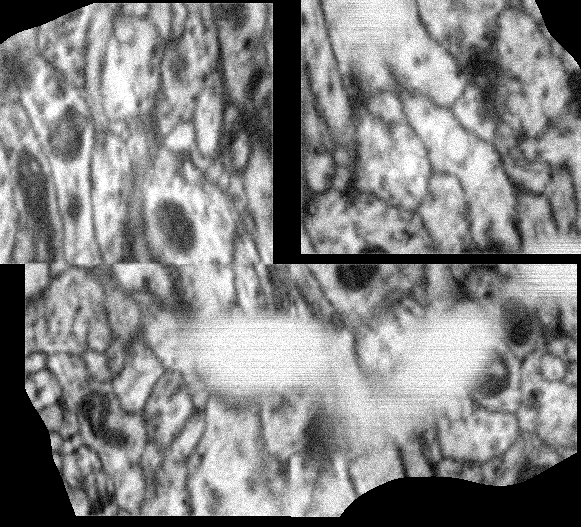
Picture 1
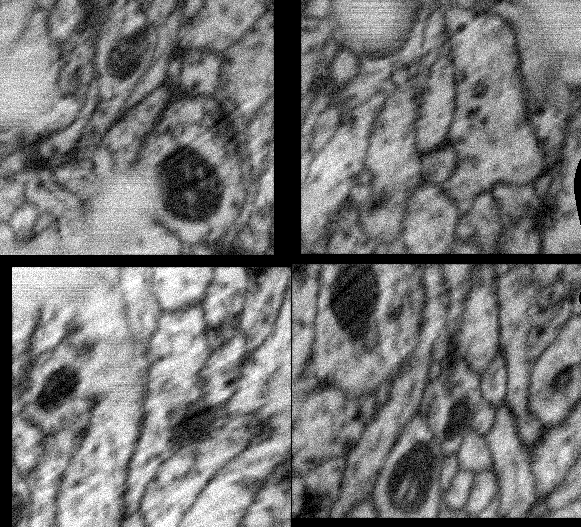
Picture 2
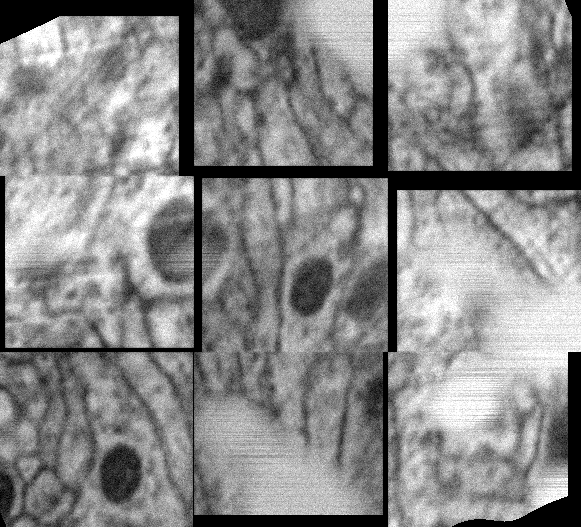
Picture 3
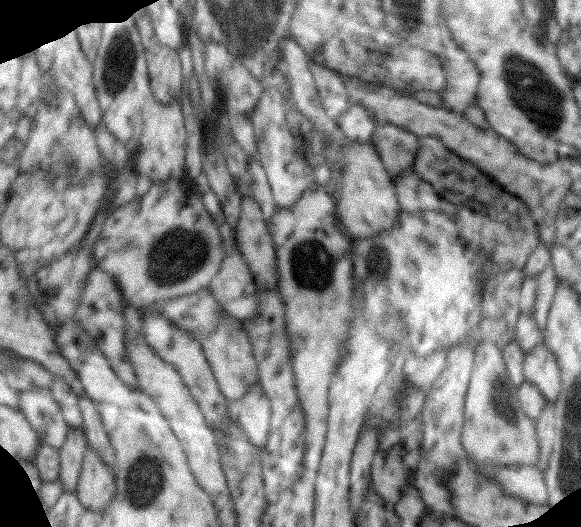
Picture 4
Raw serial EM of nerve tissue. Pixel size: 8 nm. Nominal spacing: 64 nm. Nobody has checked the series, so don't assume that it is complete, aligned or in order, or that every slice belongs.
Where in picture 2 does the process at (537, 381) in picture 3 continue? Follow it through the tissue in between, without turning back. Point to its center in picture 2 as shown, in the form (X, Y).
(485, 491)

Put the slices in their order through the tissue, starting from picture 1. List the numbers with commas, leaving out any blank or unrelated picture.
1, 2, 3, 4

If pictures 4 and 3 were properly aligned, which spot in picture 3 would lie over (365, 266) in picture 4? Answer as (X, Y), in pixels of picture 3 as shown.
(358, 290)

